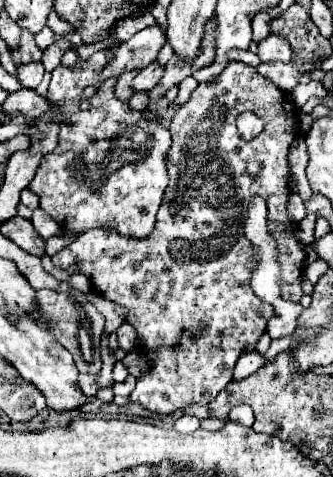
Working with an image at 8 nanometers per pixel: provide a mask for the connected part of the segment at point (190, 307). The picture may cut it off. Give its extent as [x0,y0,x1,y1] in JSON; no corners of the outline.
[52,61,306,415]

